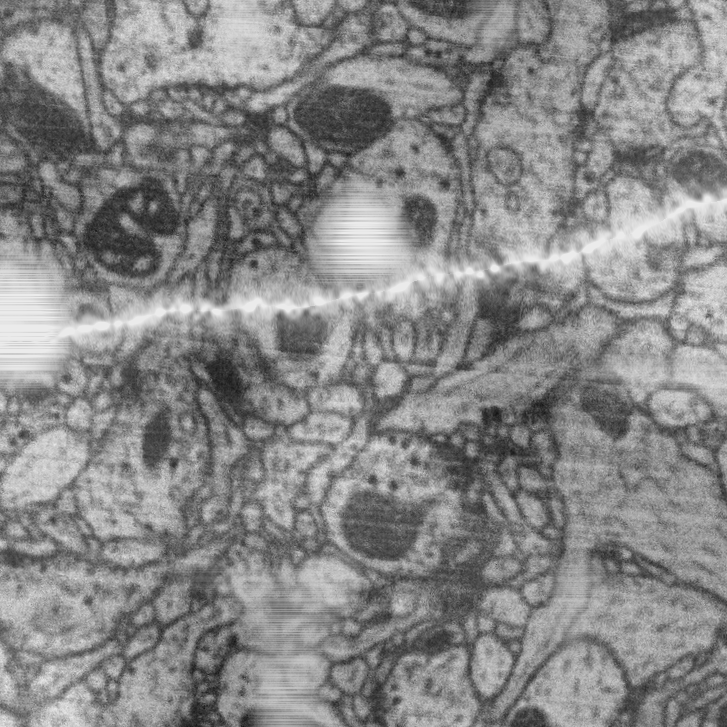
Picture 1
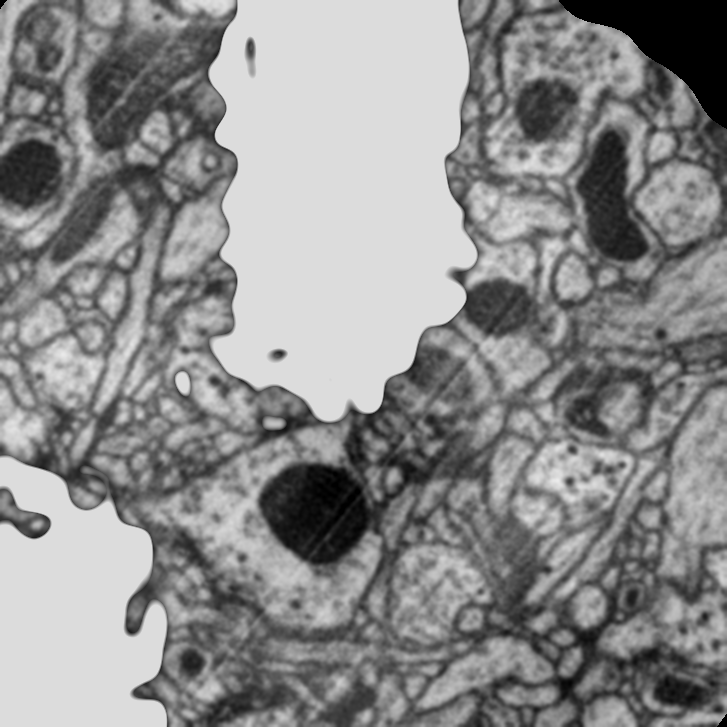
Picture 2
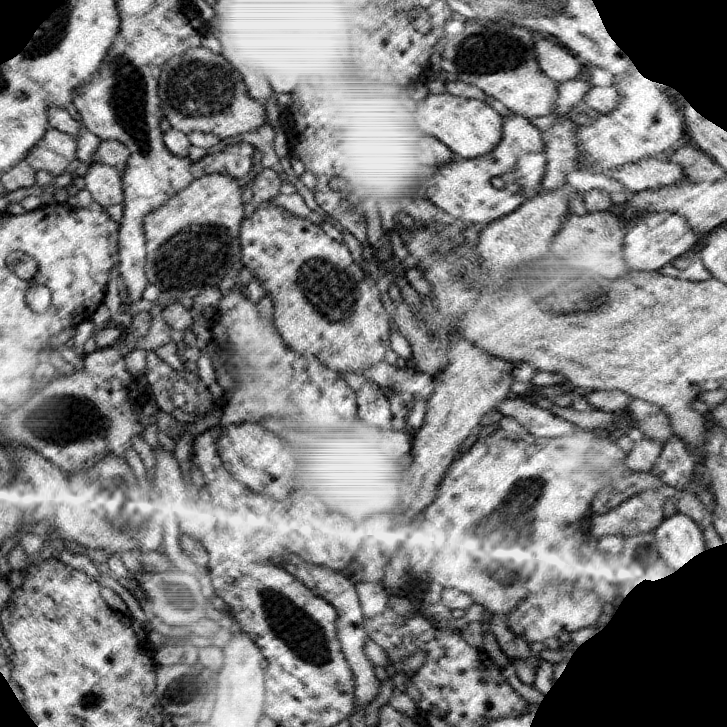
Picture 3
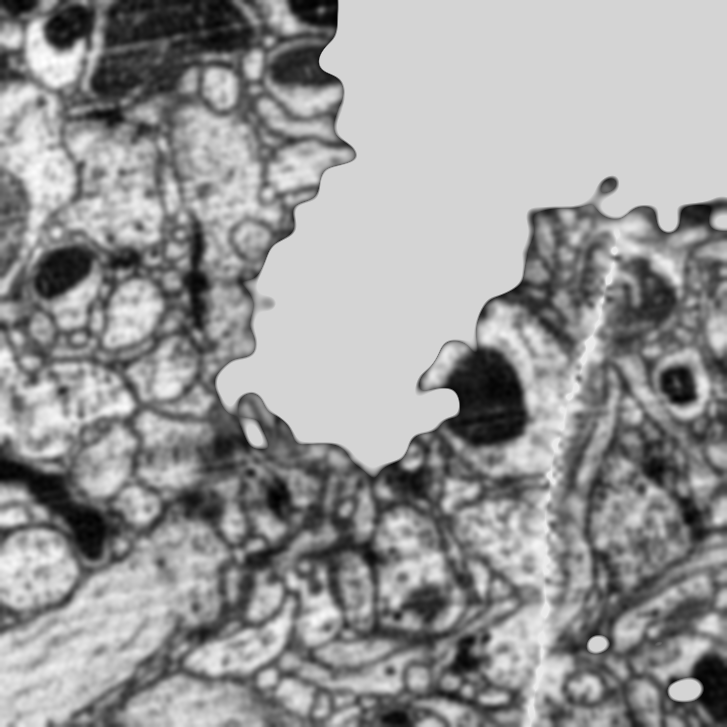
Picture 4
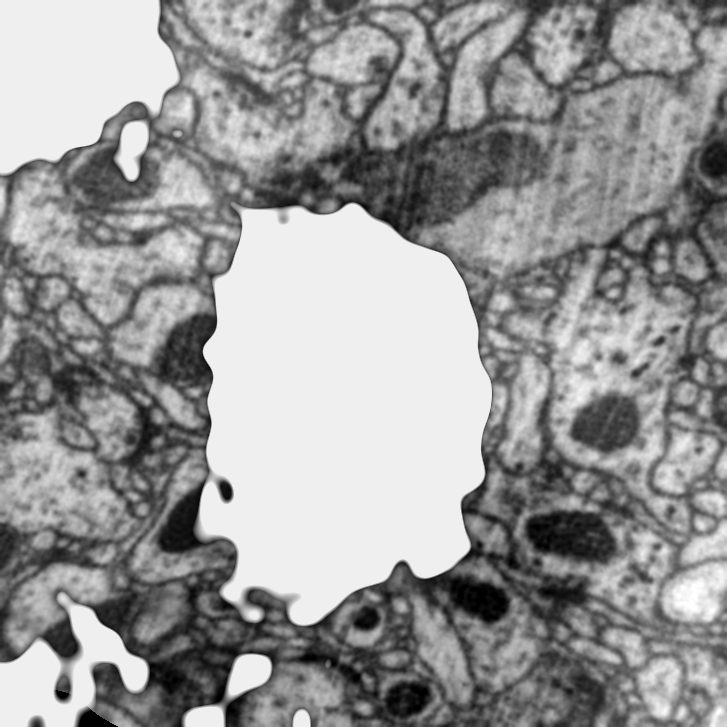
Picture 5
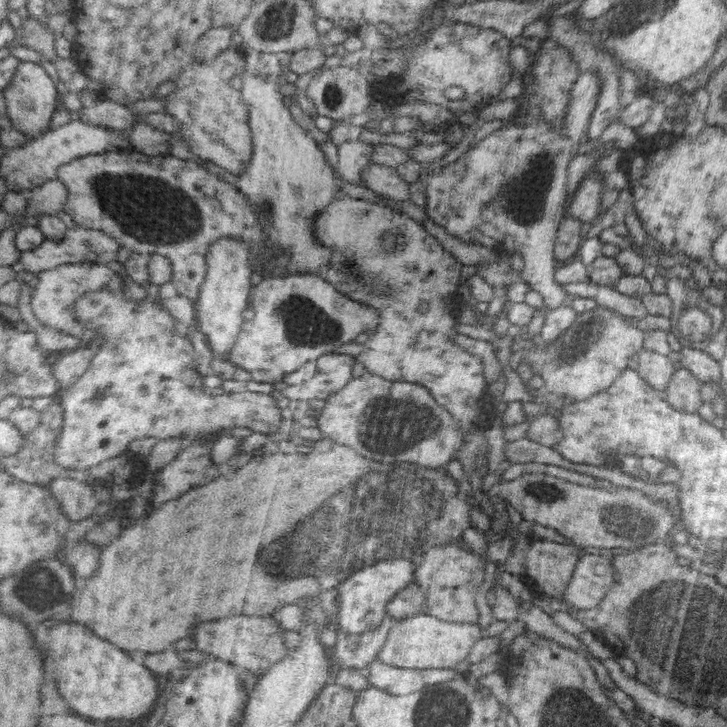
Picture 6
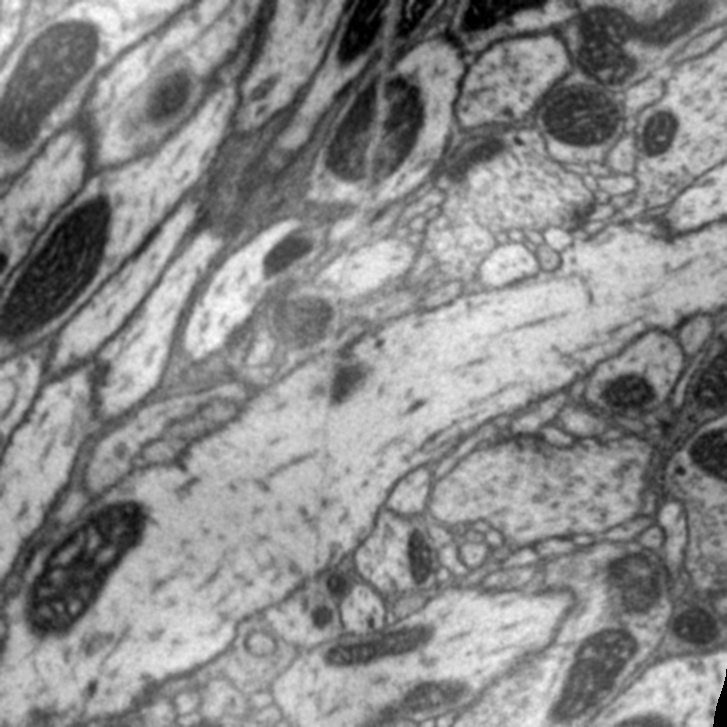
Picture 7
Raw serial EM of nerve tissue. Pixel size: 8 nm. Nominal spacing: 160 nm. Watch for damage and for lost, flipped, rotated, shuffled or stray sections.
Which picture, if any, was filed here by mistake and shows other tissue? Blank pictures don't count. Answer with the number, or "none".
7

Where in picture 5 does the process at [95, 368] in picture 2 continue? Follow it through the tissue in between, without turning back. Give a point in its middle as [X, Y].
[22, 474]

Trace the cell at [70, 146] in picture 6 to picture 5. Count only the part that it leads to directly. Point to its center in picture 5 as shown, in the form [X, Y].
[697, 595]

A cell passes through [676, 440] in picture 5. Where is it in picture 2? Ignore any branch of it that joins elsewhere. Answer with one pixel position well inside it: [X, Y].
[506, 655]

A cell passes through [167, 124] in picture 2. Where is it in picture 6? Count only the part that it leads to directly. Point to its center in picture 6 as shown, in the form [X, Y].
[591, 579]

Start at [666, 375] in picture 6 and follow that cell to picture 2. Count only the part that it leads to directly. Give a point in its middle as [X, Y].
[45, 319]

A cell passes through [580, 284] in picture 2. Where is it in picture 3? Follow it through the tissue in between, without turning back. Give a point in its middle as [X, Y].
[658, 238]

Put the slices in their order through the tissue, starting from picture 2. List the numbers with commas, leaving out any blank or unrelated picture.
2, 4, 1, 3, 5, 6

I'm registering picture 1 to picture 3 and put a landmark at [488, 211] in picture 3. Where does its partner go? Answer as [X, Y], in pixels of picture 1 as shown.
[609, 284]

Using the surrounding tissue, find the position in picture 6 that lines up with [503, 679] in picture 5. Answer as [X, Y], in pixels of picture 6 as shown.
[182, 61]

